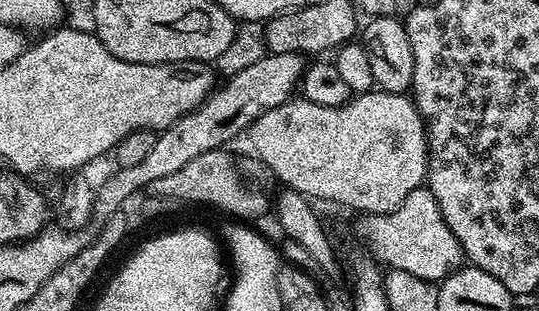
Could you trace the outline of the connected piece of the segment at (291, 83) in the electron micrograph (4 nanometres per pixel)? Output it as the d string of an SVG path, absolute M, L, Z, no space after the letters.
M266 53L255 65L230 76L224 87L212 90L203 104L193 109L188 115L181 116L172 127L164 127L158 132L153 150L138 165L119 167L107 182L96 193L95 206L91 219L96 228L101 229L115 215L124 209L123 202L139 190L150 188L153 181L161 181L169 177L169 173L177 173L181 165L193 161L193 157L201 157L201 153L217 151L228 146L230 139L241 136L253 125L262 114L277 105L286 103L296 94L305 70L304 56L297 53Z

